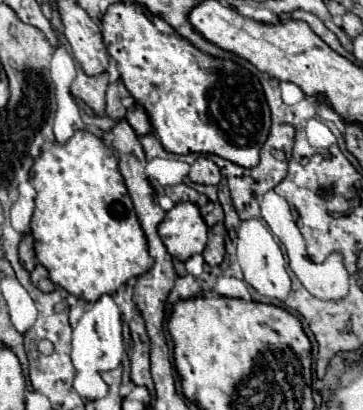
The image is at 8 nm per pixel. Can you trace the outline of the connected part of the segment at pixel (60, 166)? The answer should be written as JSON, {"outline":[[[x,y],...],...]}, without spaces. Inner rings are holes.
{"outline":[[[78,130],[66,144],[54,142],[48,146],[34,162],[30,182],[36,188],[36,208],[32,214],[34,250],[54,284],[86,302],[96,302],[102,294],[114,294],[130,278],[138,278],[152,268],[146,236],[118,170],[118,156],[98,136]]]}

